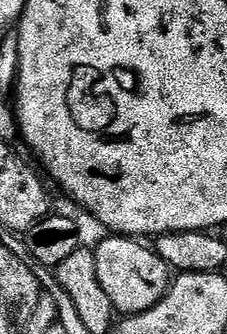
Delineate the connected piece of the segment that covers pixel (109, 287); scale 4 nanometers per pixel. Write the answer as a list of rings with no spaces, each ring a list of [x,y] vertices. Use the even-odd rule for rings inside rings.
[[[115,233],[107,236],[94,250],[98,261],[98,281],[102,281],[102,289],[106,289],[106,297],[110,297],[113,312],[121,316],[141,315],[166,294],[172,285],[174,272],[166,261],[147,242],[136,237],[125,237]]]

